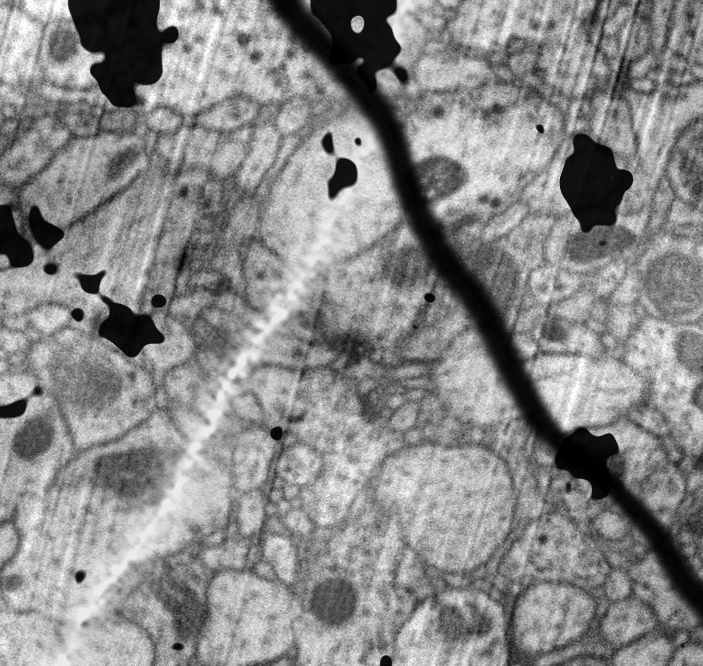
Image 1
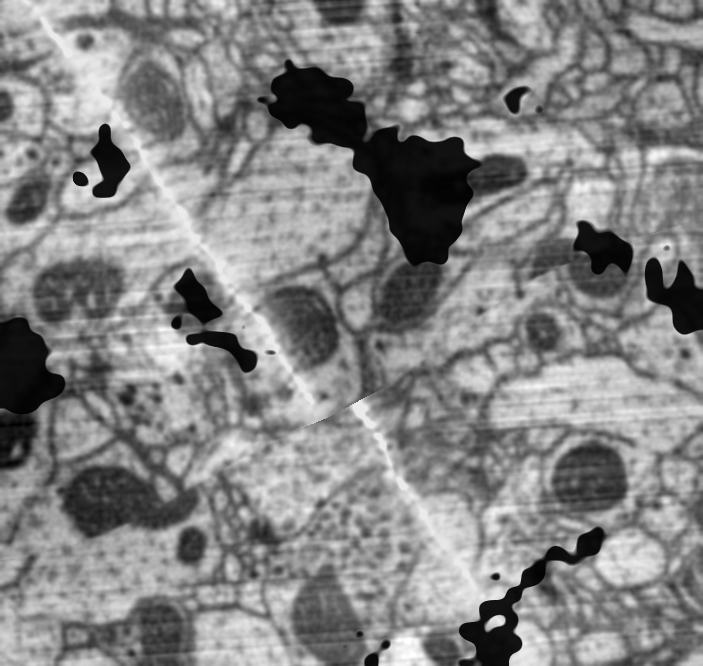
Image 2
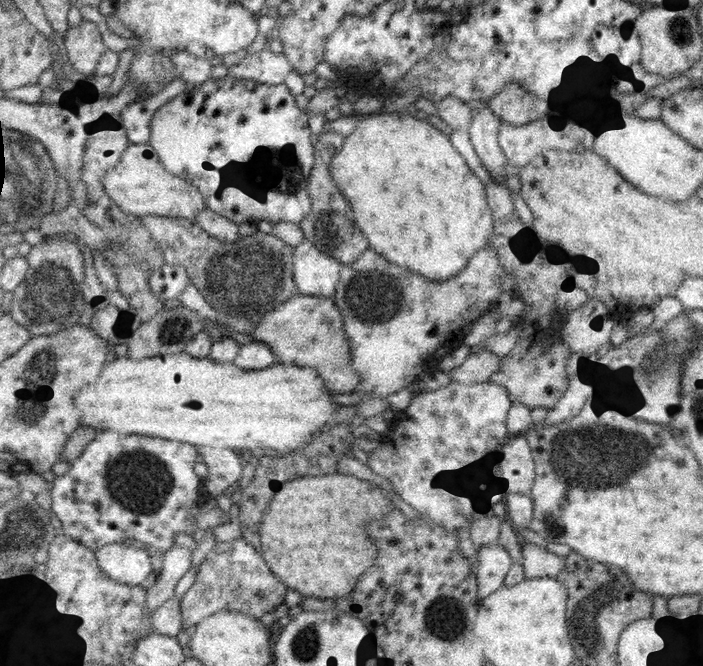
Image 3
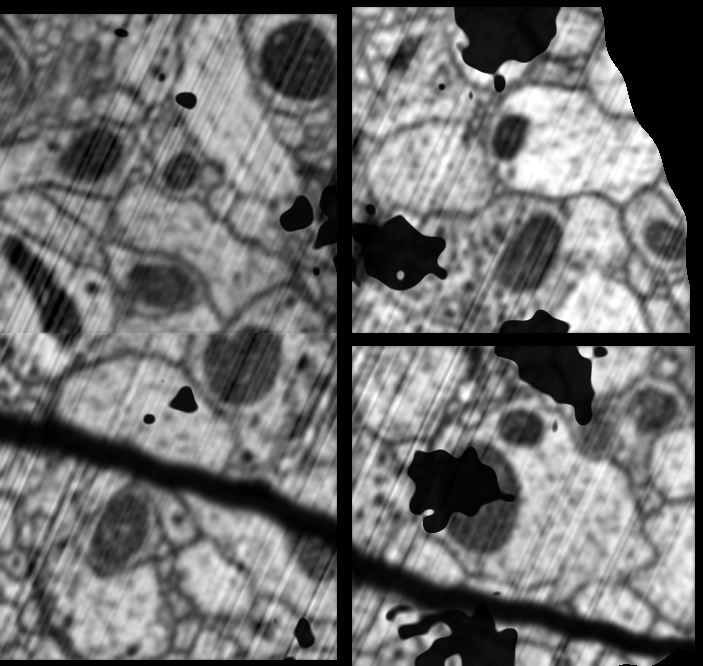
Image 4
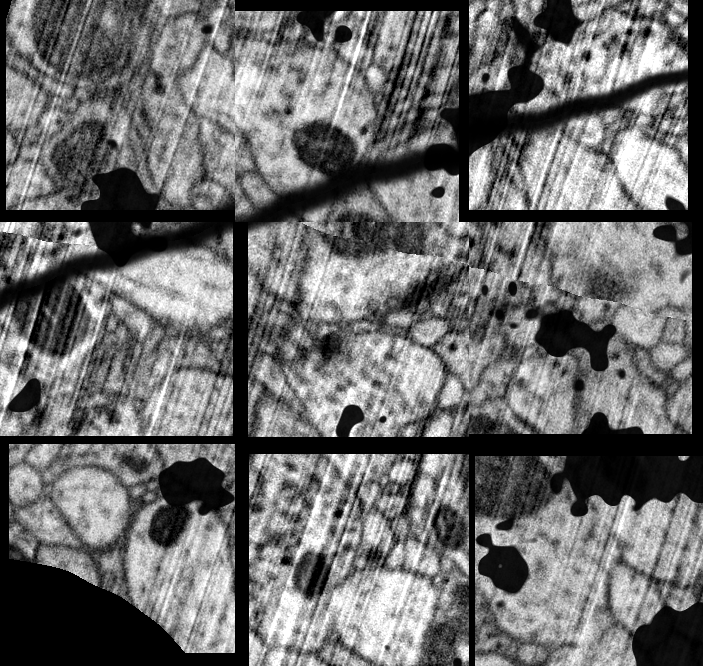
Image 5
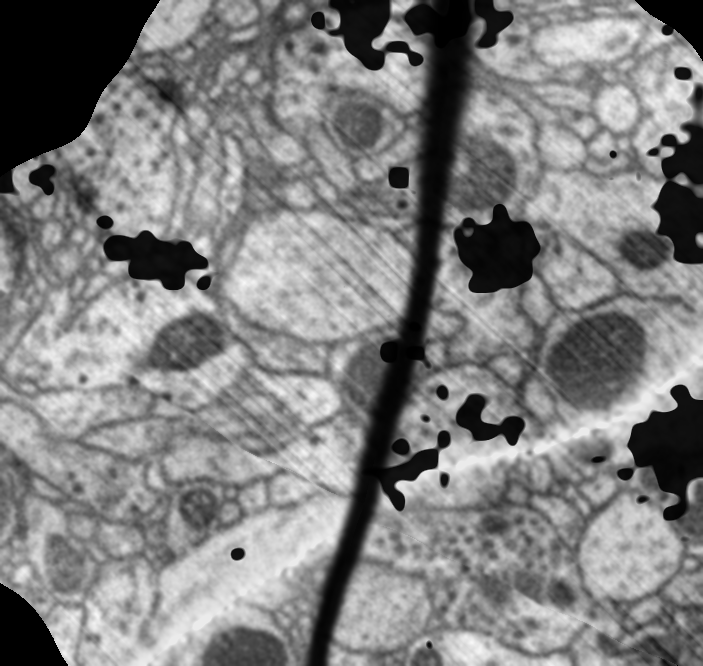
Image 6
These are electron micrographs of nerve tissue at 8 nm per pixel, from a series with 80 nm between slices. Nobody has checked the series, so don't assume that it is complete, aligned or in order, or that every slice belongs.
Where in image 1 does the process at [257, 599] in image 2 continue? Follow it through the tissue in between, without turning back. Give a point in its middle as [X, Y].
[278, 549]

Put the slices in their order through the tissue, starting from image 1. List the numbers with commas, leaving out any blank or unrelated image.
1, 3, 5, 6, 4, 2

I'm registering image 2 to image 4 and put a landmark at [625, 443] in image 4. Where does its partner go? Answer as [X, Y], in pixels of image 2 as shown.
[131, 639]

